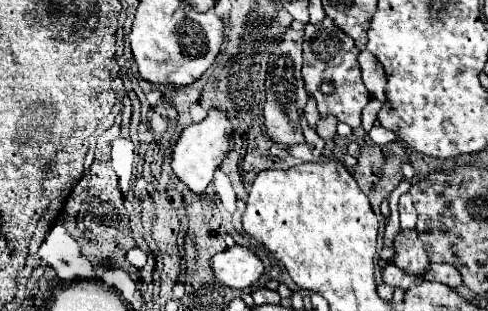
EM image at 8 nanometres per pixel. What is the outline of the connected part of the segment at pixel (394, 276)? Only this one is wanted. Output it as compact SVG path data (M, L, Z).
M394 263L386 265L386 269L382 271L382 279L384 279L384 283L388 283L392 287L402 287L402 289L408 289L410 285L416 283L414 273L402 273L402 269Z

